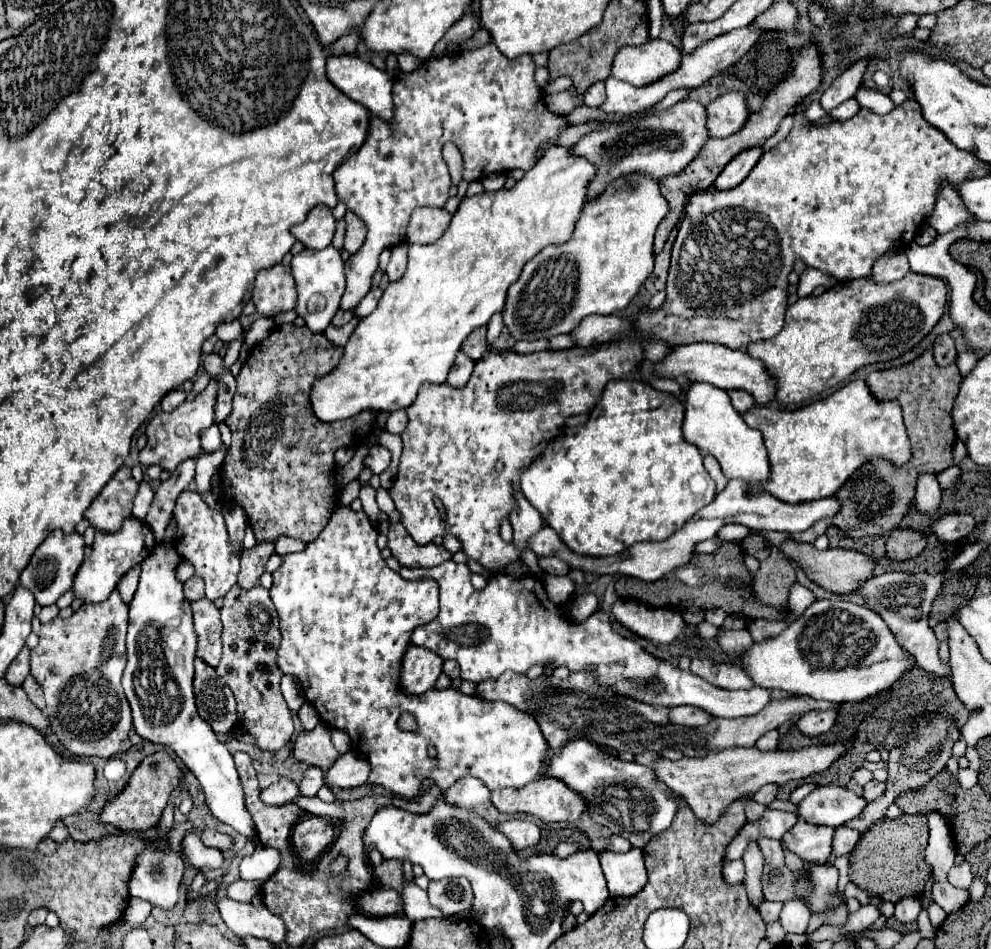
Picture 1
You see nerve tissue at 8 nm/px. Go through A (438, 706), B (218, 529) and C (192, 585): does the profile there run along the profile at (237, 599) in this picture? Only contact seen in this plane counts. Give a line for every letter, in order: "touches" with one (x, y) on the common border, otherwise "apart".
A: touches (279, 631)
B: touches (229, 589)
C: apart

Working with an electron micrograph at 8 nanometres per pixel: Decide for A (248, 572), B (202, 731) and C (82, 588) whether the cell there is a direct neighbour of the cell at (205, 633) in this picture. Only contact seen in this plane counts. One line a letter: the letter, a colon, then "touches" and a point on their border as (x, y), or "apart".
A: apart
B: touches (194, 629)
C: apart

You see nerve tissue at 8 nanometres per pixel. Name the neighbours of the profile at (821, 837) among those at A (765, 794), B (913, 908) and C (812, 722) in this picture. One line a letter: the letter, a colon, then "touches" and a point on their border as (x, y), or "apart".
A: apart
B: apart
C: apart

